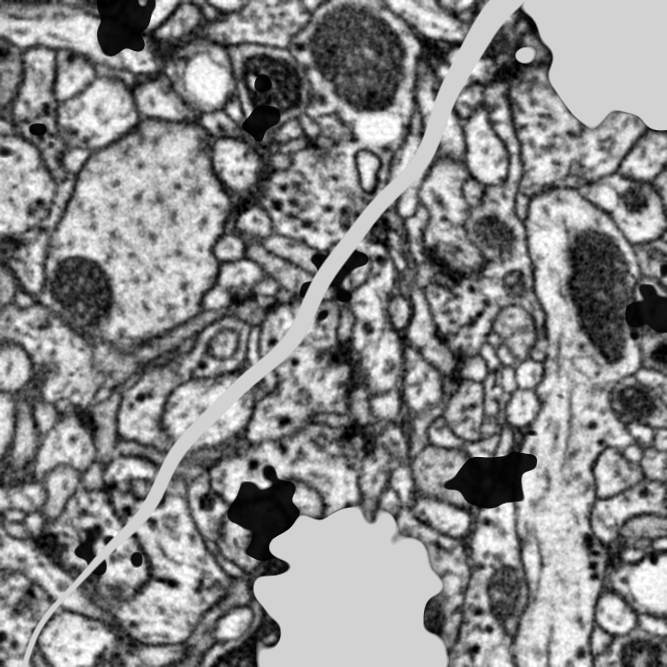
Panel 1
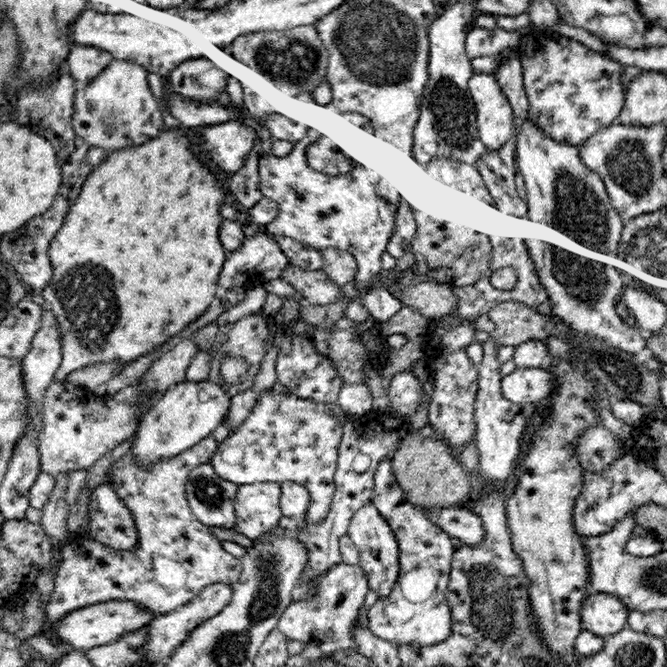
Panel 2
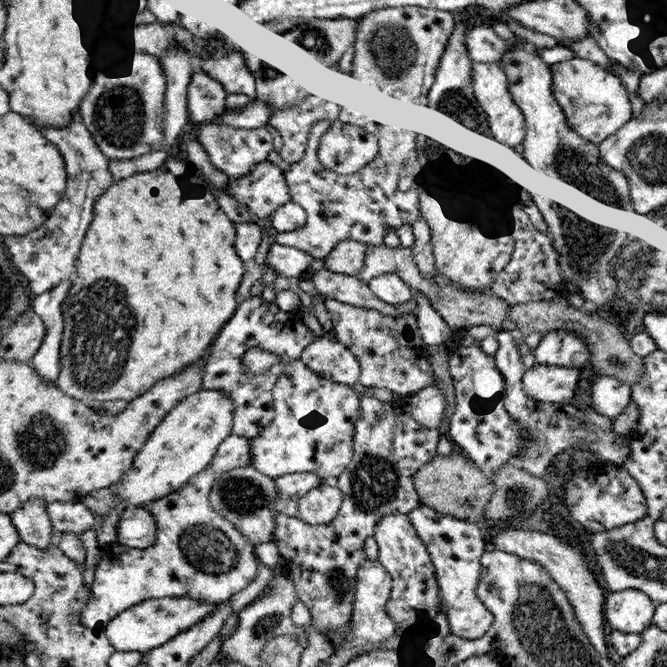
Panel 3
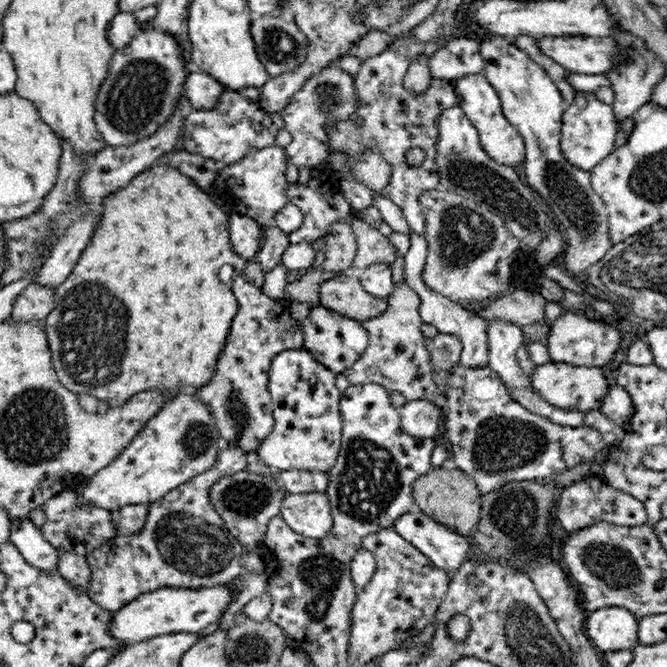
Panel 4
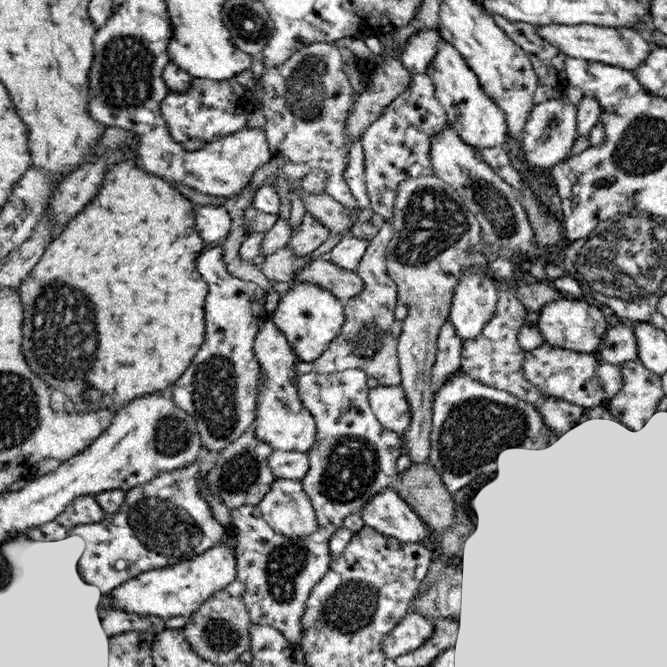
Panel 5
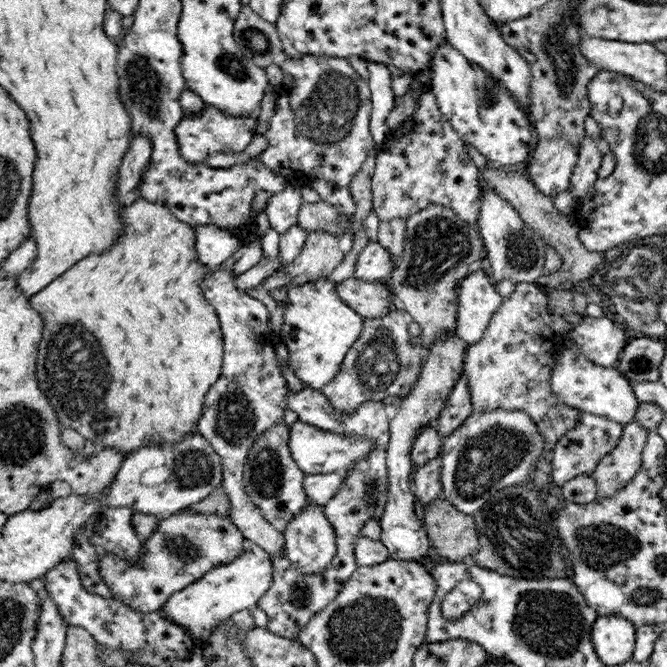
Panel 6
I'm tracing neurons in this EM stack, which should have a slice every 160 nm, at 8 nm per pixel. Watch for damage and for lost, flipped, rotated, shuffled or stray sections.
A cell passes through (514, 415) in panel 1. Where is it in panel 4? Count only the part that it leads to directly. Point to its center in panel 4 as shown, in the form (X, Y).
(574, 388)

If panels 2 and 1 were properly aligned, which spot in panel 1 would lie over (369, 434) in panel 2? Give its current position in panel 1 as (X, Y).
(387, 447)

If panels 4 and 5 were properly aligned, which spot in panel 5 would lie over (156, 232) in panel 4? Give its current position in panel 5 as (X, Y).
(129, 217)

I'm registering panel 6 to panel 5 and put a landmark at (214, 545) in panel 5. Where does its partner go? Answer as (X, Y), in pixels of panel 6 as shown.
(234, 567)

